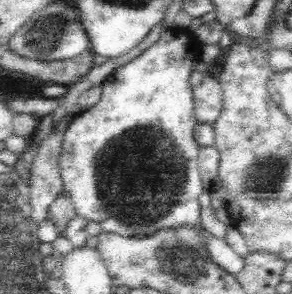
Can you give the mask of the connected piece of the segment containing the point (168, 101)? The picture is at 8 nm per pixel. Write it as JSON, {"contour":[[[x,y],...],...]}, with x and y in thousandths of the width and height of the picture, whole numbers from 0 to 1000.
{"contour":[[[586,102],[572,112],[555,112],[545,136],[517,150],[490,184],[390,238],[380,259],[366,259],[366,269],[342,289],[349,316],[339,347],[325,361],[312,361],[312,367],[291,374],[260,371],[250,408],[236,415],[226,446],[212,456],[205,514],[199,517],[202,531],[195,531],[195,568],[202,568],[199,605],[216,616],[212,656],[250,690],[260,735],[291,741],[298,752],[332,755],[349,789],[380,789],[408,803],[425,803],[428,810],[497,810],[497,803],[531,796],[545,782],[599,782],[599,776],[620,776],[620,769],[644,769],[644,776],[671,782],[678,803],[692,810],[692,833],[709,854],[723,891],[757,918],[801,935],[832,912],[832,874],[812,867],[771,813],[743,810],[743,803],[729,803],[723,789],[702,782],[695,776],[688,728],[682,724],[692,704],[685,667],[695,656],[695,602],[682,585],[685,575],[678,565],[685,497],[675,490],[661,449],[678,408],[661,381],[661,293],[651,286],[651,259],[661,245],[661,218],[678,207],[688,156],[692,146],[675,139],[661,116],[640,109],[640,102]]]}

